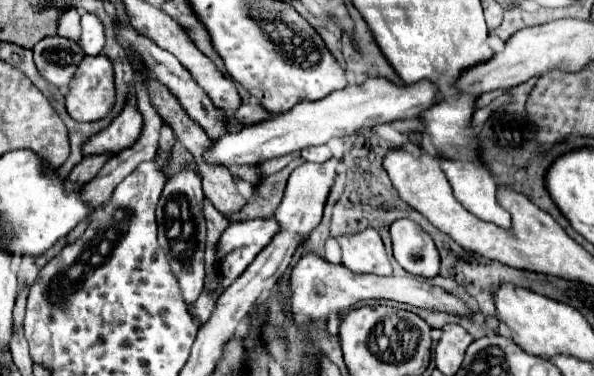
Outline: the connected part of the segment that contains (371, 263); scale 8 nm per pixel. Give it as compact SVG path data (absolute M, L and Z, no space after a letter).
M367 228L365 232L359 232L359 234L339 236L337 242L343 252L343 264L349 270L373 272L373 274L381 274L381 276L393 274L383 240L375 230Z

